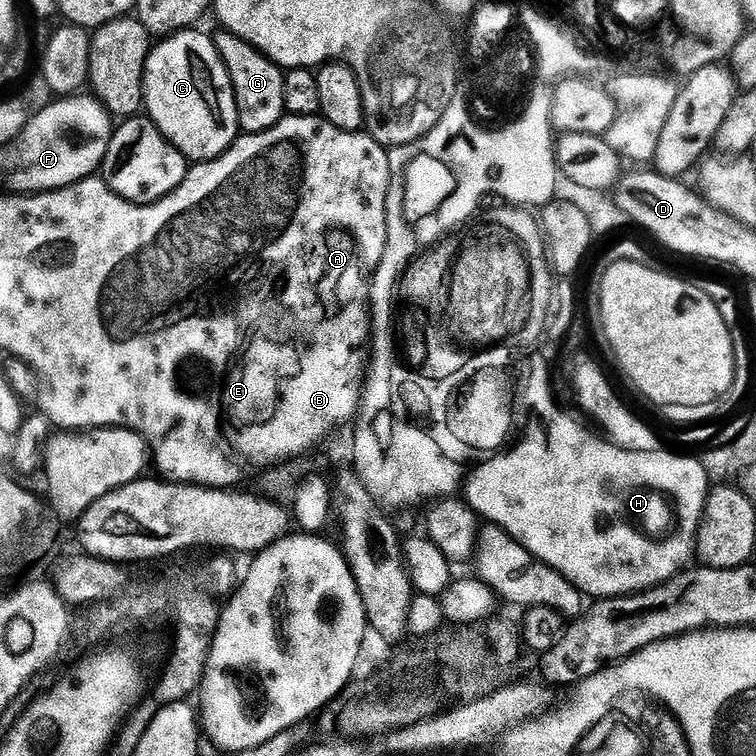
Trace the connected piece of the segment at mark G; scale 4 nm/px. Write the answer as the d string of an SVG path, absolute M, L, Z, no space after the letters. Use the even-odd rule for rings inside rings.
M220 30L220 33L215 33L214 39L218 54L230 74L230 82L232 83L234 98L238 106L238 122L240 123L241 133L247 134L249 132L265 132L270 130L279 120L284 119L286 115L284 111L285 69L273 62L264 52L260 52L254 46L250 46L250 42L238 38L232 32Z

